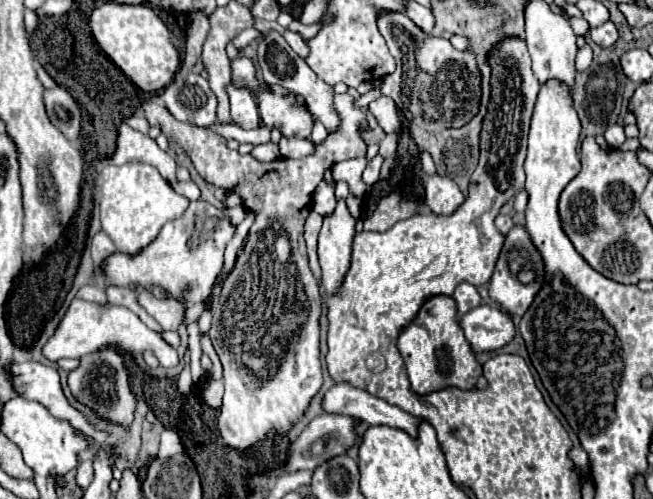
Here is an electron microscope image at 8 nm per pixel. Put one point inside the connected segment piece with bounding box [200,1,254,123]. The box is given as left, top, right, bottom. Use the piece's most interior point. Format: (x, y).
(226, 23)

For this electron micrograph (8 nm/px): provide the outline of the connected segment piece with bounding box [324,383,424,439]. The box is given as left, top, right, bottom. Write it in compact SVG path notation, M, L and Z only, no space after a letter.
M336 383L324 395L324 411L338 415L354 415L356 419L370 425L388 425L394 429L402 429L414 439L418 439L418 427L424 421L422 417L414 417L400 407L390 405L388 401L370 395L368 391L350 383Z

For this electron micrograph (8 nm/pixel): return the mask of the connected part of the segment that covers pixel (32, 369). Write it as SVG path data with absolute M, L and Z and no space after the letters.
M26 361L26 363L14 363L14 367L10 367L10 371L12 371L12 377L14 377L14 387L16 387L16 391L18 391L22 397L32 399L32 401L38 401L38 403L50 407L50 413L52 413L54 417L70 421L70 423L72 423L74 427L78 427L82 433L90 435L92 439L96 439L96 441L100 441L100 443L108 437L106 431L96 429L94 423L92 423L88 417L84 417L78 409L74 409L74 407L68 403L68 399L66 399L66 395L64 395L64 391L62 391L60 373L58 373L56 367L42 365L42 363L38 363L38 361Z

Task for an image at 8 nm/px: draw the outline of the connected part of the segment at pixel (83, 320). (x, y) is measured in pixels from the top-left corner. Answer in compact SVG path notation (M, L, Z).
M84 299L72 301L64 321L58 325L58 331L52 335L50 343L46 343L44 355L50 361L58 361L62 357L84 357L102 347L114 347L118 353L132 357L138 357L144 351L152 351L162 367L176 367L180 363L176 349L170 347L158 333L150 331L130 309L118 305L98 305Z

